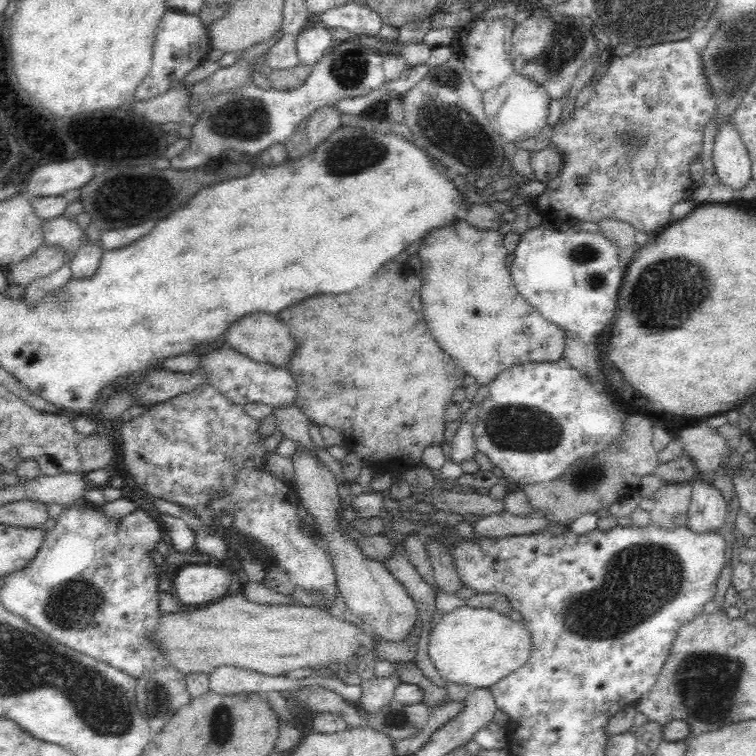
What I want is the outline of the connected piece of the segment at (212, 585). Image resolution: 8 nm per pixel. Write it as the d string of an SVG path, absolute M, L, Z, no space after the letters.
M189 563L178 569L173 595L180 604L209 604L228 594L231 578L230 572L214 563Z

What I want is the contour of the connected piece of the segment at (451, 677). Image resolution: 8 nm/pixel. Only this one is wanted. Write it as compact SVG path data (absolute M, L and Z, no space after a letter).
M464 604L446 613L429 634L428 656L442 678L453 688L470 685L472 688L489 688L522 668L529 659L533 644L530 631L520 621L514 621L490 608L474 608Z

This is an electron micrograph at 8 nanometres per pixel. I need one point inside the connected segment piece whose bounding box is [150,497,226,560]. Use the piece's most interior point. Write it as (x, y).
(204, 542)

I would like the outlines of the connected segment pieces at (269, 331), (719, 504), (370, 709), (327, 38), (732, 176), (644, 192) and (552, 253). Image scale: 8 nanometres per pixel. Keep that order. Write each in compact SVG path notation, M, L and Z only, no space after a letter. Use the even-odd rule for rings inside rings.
M254 312L238 320L234 326L230 326L224 333L223 340L236 351L254 359L260 363L270 363L272 366L284 367L289 370L289 362L295 353L294 344L296 340L292 338L288 326L280 321L276 315L270 315L262 312Z
M696 478L692 482L693 495L685 525L695 534L708 534L719 530L725 523L727 506L722 494L713 484Z
M390 677L373 678L361 682L362 696L357 706L365 714L377 713L393 701L398 681Z
M323 24L306 26L296 38L299 62L302 65L316 64L338 42L332 28Z
M730 120L718 127L714 137L713 162L719 182L731 186L735 192L742 190L751 179L749 152Z
M688 38L672 42L661 42L648 47L636 47L634 51L627 56L611 56L606 73L594 85L593 94L586 104L580 108L573 108L568 118L560 118L552 126L551 145L562 155L562 168L554 178L544 183L544 192L532 198L532 208L540 214L541 218L559 218L559 220L569 220L571 222L594 222L599 224L604 219L616 219L623 223L628 223L634 227L637 232L644 232L652 236L658 230L666 226L670 220L670 210L677 202L691 198L695 187L690 178L689 168L692 161L698 157L698 152L702 150L702 138L704 128L708 121L714 117L716 106L719 99L714 96L713 90L709 88L709 82L704 74L704 67L700 62L698 50L692 46ZM576 176L585 176L585 185L578 187L576 185Z
M541 224L528 226L520 234L514 250L514 260L510 266L511 280L522 295L546 320L558 325L567 334L577 334L588 343L595 341L599 334L613 322L618 304L619 291L622 287L625 269L620 268L619 247L608 241L604 233L593 234L579 230L560 231Z

